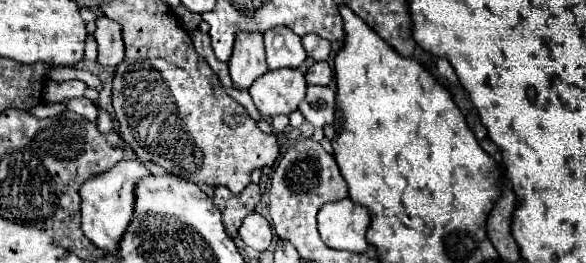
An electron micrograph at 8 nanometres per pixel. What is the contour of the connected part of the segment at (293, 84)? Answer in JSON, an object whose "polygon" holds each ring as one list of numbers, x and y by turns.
{"polygon":[[269,70,253,82,249,94,265,118,277,114,291,114,297,110,297,104,305,98,305,76,301,70]]}

